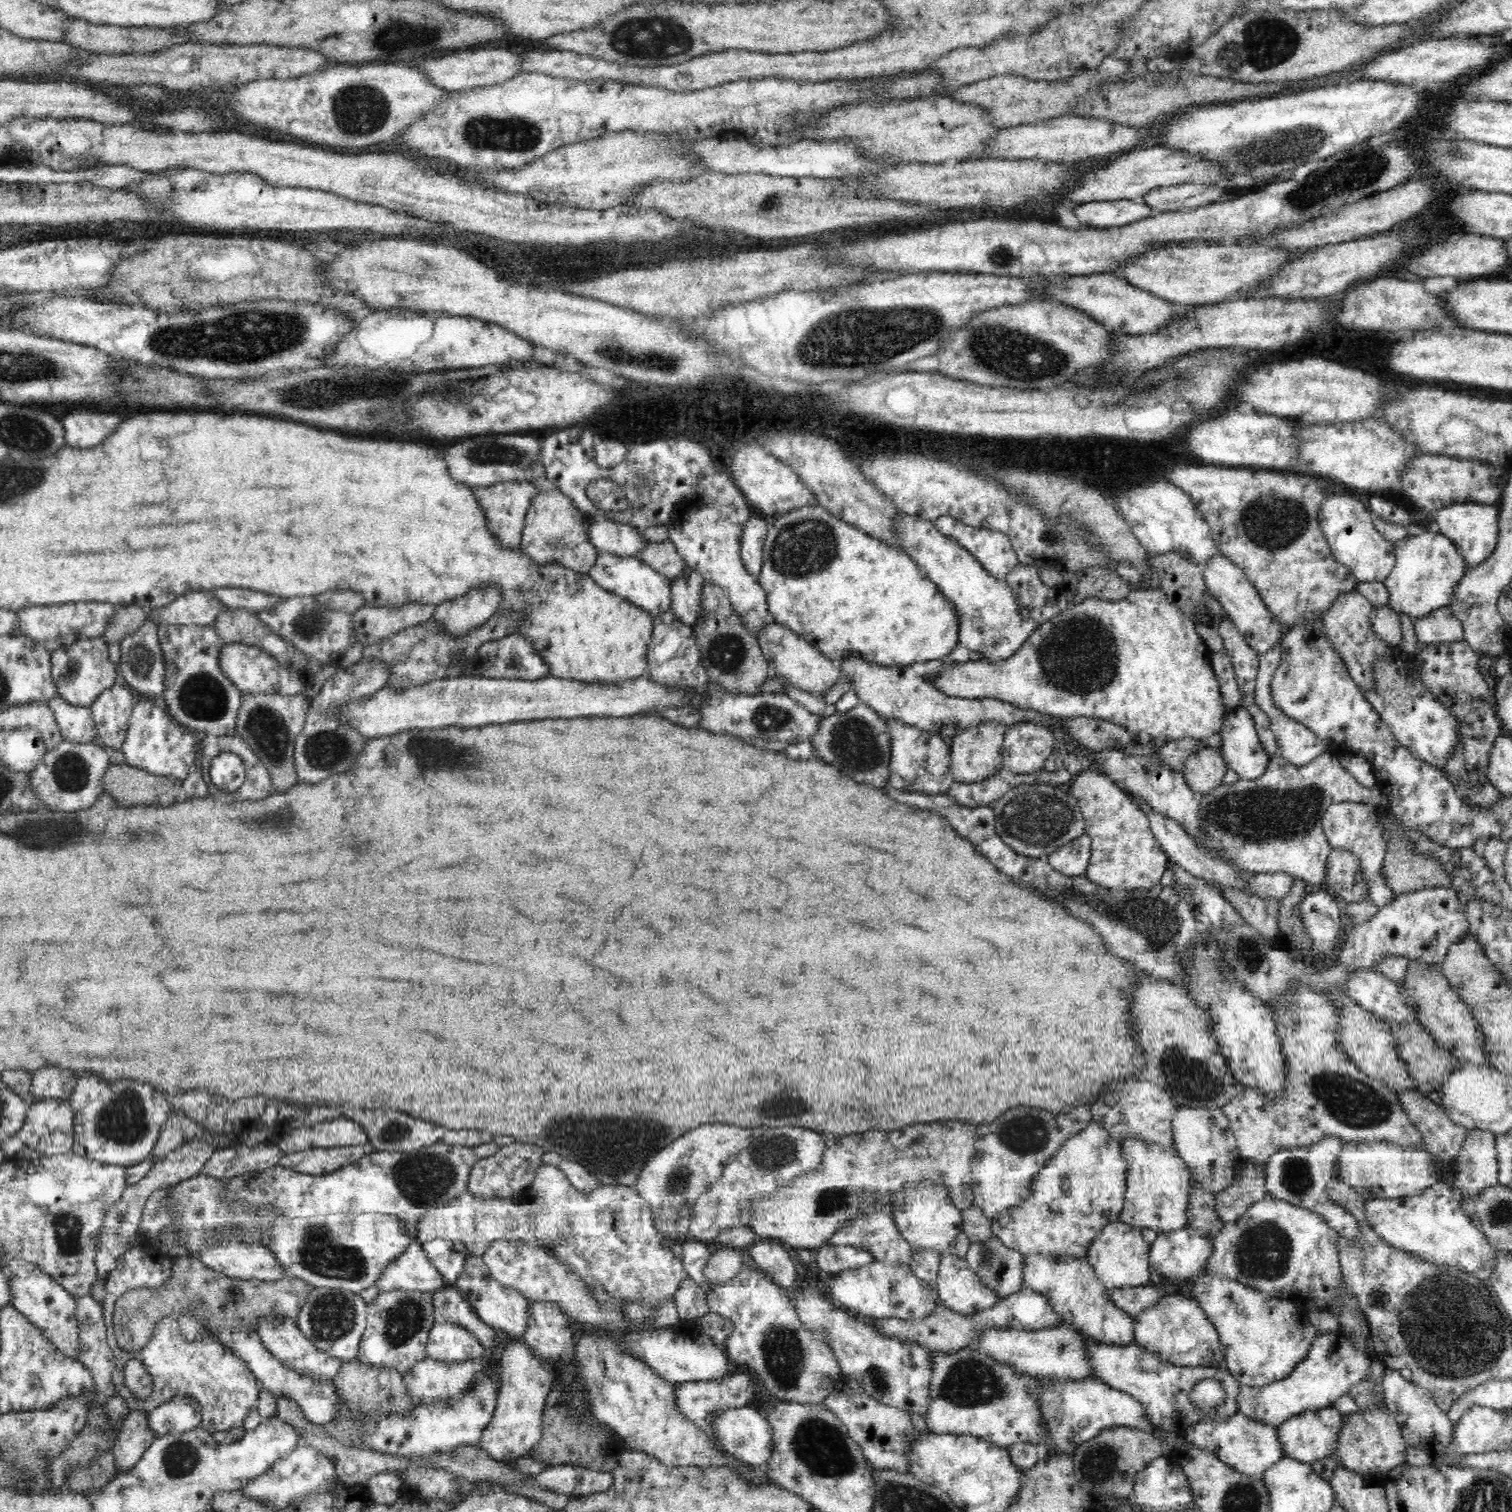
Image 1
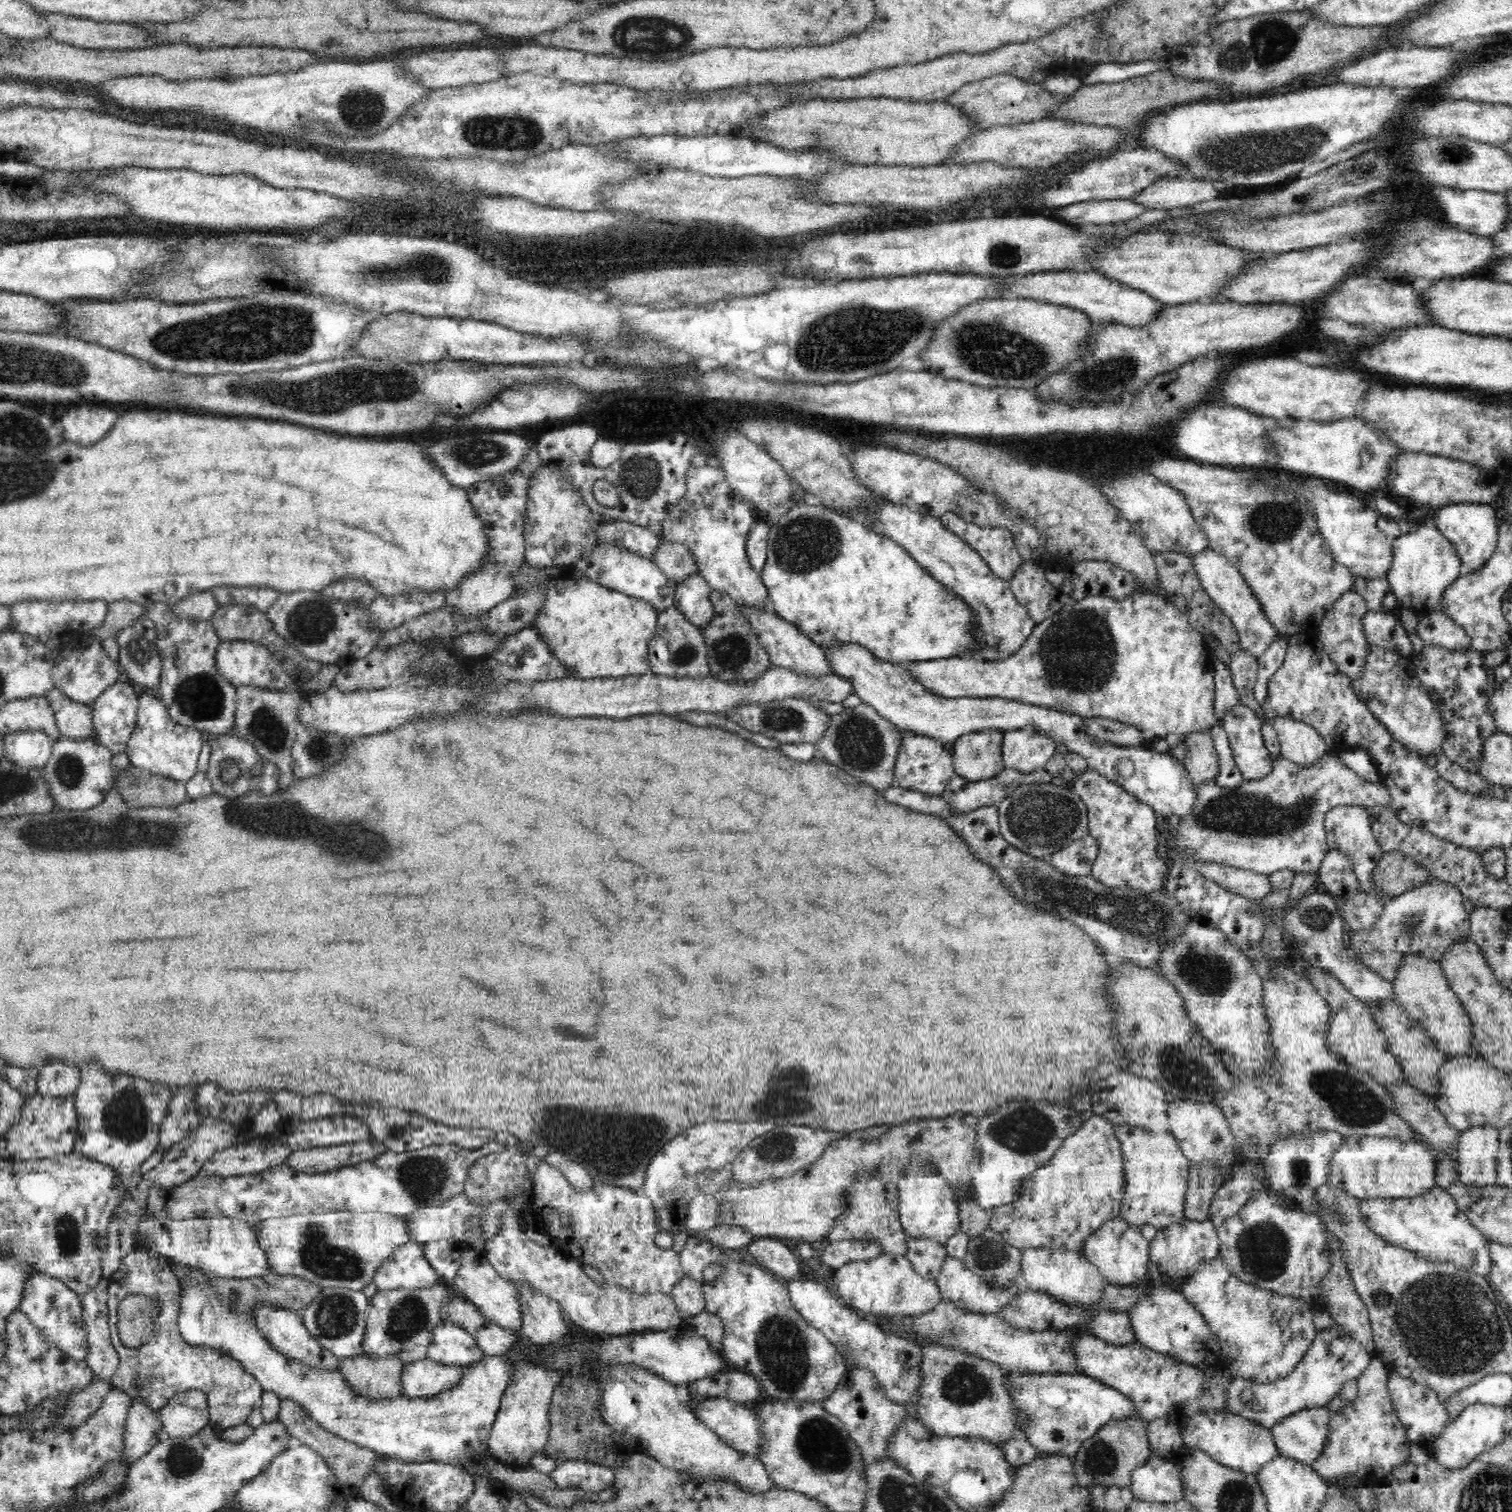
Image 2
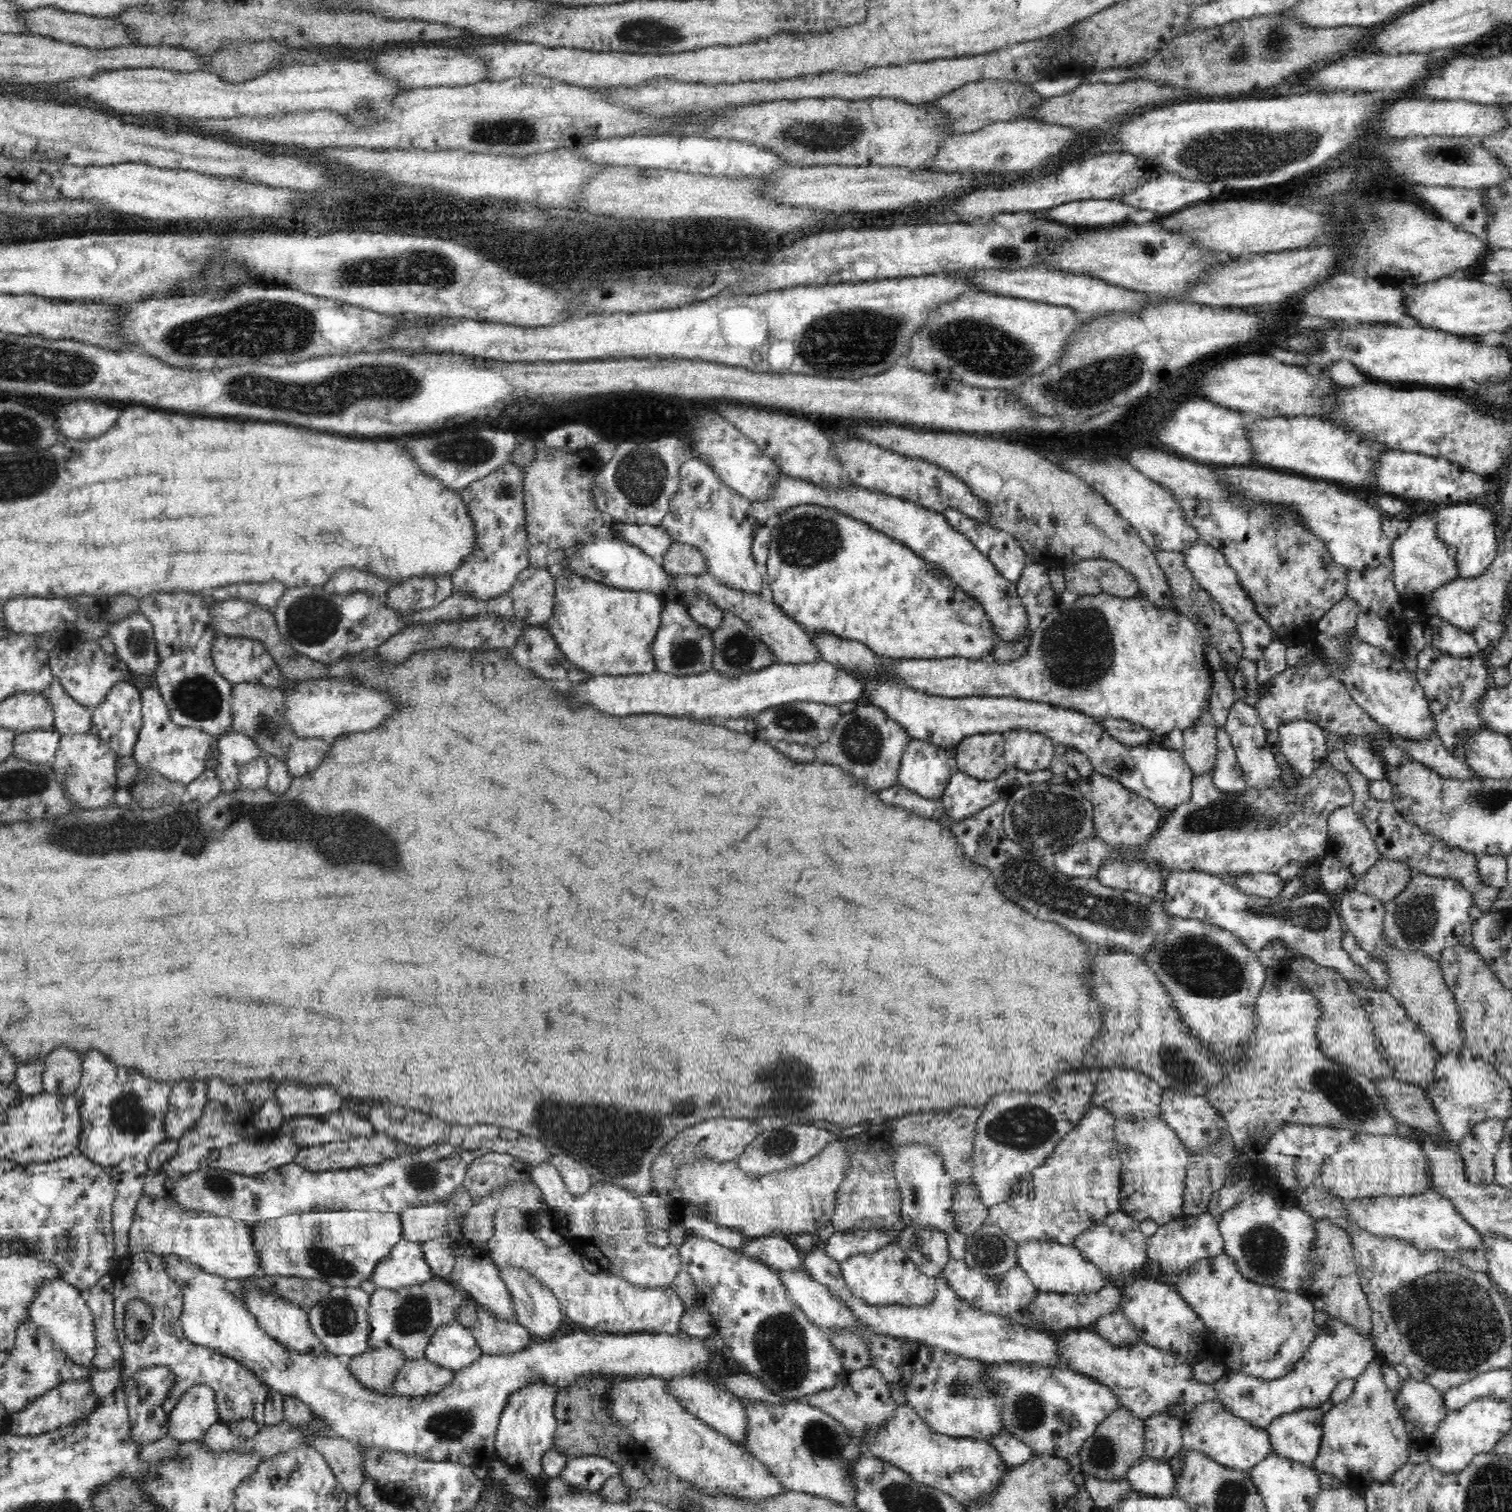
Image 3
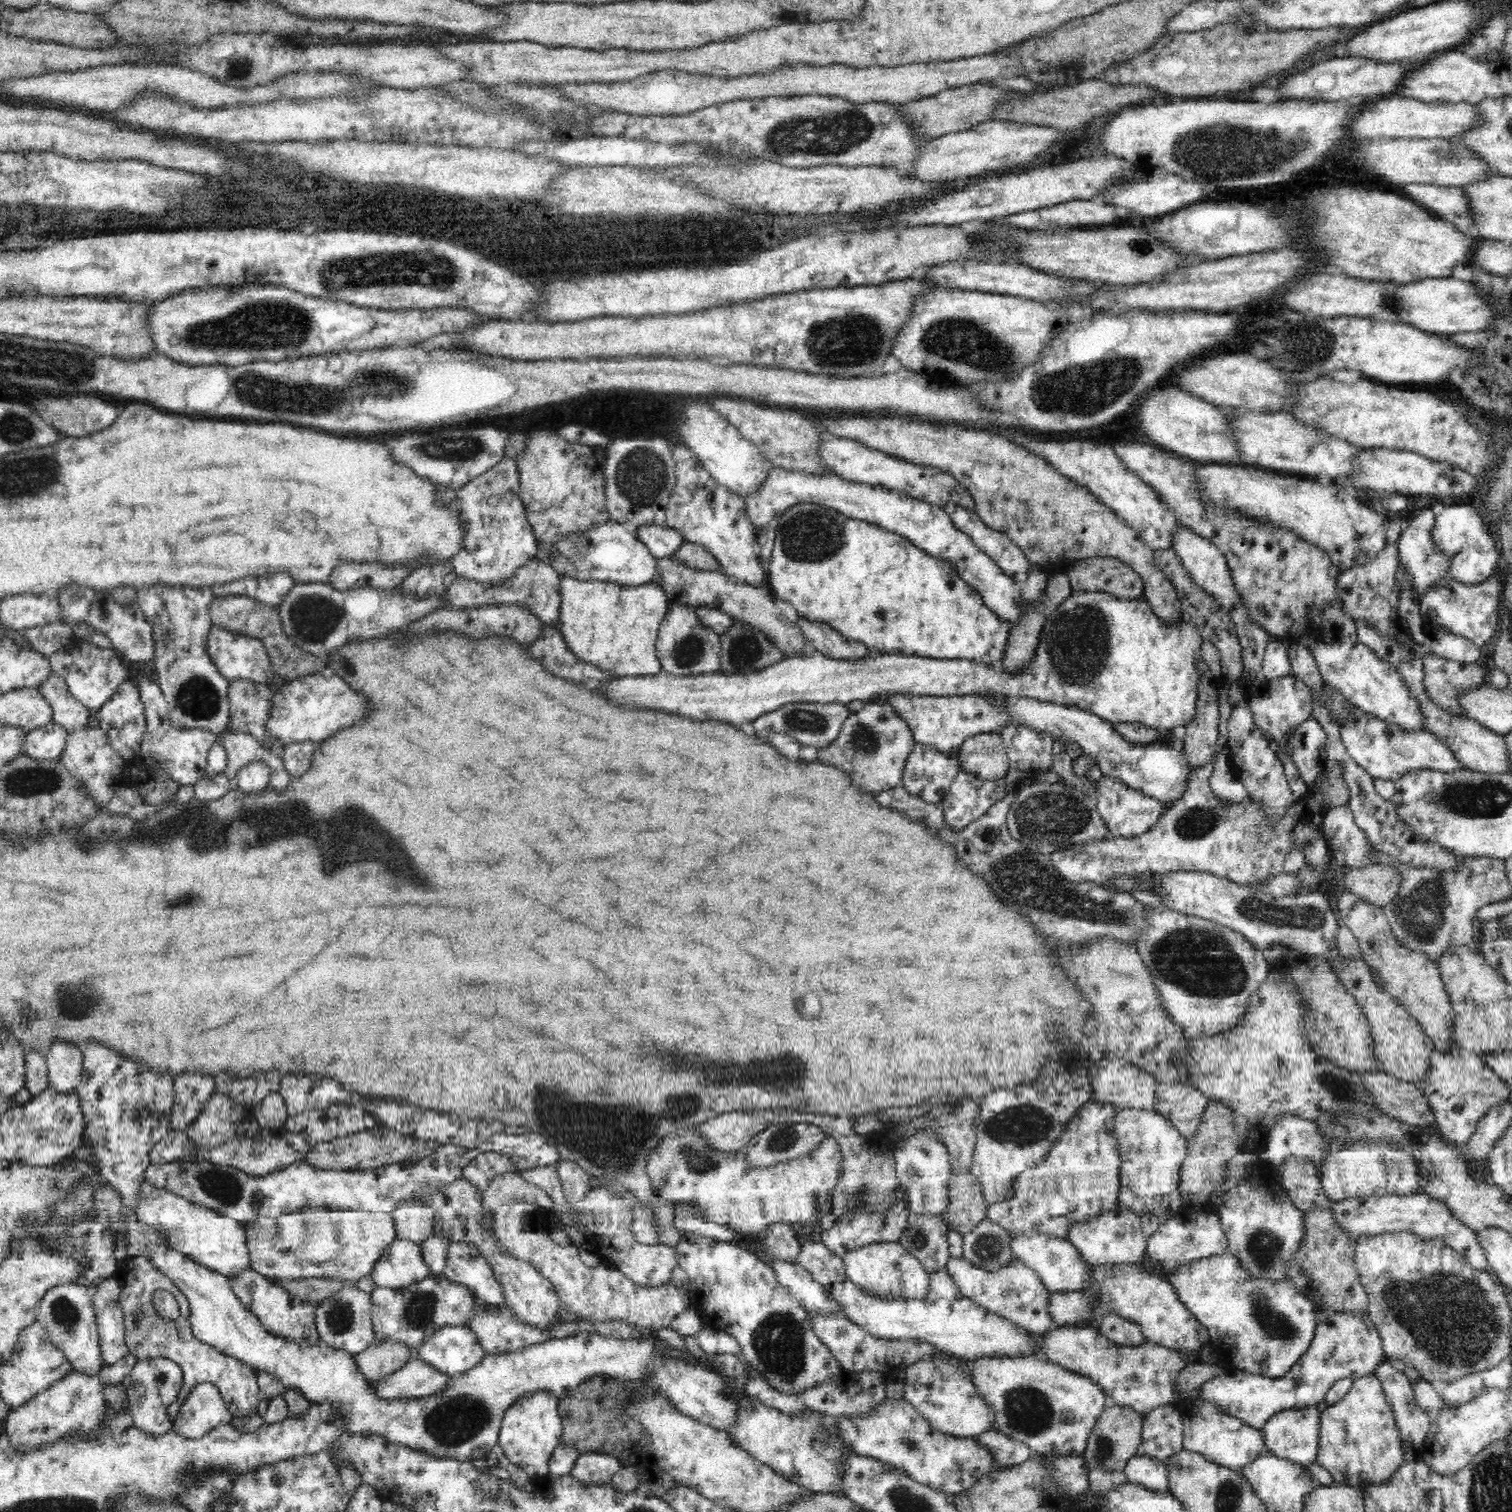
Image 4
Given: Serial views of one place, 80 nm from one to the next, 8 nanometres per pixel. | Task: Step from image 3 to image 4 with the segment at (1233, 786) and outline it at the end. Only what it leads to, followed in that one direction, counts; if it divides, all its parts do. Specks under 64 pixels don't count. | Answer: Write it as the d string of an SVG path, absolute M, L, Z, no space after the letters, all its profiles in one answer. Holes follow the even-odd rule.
M1228 748L1219 755L1209 778L1209 785L1217 799L1227 802L1230 806L1249 800L1248 791L1231 767Z

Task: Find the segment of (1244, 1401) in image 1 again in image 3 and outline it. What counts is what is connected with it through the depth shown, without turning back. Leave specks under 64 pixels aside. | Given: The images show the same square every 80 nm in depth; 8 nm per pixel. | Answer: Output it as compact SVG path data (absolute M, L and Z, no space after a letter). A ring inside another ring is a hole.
M1330 1317L1326 1324L1318 1326L1311 1346L1296 1363L1294 1370L1282 1378L1261 1379L1228 1370L1211 1387L1215 1400L1220 1401L1230 1414L1243 1418L1252 1426L1266 1428L1281 1414L1302 1410L1307 1406L1320 1407L1330 1399L1331 1392L1341 1380L1358 1378L1377 1359L1378 1351L1371 1334L1364 1335L1356 1325Z

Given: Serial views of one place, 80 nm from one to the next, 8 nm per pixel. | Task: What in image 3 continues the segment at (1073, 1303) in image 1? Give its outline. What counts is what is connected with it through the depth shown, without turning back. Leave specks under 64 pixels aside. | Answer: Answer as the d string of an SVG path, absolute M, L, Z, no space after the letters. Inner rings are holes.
M1028 1240L1018 1243L1016 1249L1018 1264L1028 1271L1036 1287L1044 1293L1088 1294L1100 1290L1107 1283L1097 1267L1088 1262L1082 1256L1080 1249L1073 1244ZM1120 1311L1102 1316L1096 1325L1096 1332L1111 1343L1124 1347L1131 1347L1139 1341L1136 1327Z

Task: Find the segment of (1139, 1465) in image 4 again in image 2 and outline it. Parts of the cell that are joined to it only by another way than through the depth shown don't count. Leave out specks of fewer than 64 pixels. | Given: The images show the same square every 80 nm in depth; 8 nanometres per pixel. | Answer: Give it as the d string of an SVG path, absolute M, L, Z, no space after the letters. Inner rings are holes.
M1154 1455L1131 1472L1134 1499L1150 1502L1172 1502L1183 1498L1177 1459Z

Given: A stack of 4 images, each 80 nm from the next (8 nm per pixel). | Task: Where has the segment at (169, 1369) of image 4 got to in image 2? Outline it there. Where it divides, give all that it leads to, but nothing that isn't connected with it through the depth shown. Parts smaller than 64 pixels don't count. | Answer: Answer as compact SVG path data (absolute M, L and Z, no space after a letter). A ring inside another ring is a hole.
M133 1398L123 1432L126 1461L134 1462L168 1436L160 1421L159 1409L152 1409L144 1398Z

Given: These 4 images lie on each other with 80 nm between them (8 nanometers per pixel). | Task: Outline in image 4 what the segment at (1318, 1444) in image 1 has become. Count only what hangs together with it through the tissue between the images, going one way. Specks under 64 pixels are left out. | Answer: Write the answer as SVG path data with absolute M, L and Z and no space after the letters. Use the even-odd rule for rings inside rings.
M1304 1404L1302 1408L1286 1409L1272 1415L1262 1427L1265 1450L1278 1458L1285 1458L1307 1467L1315 1462L1319 1444L1319 1422L1321 1411L1317 1405Z

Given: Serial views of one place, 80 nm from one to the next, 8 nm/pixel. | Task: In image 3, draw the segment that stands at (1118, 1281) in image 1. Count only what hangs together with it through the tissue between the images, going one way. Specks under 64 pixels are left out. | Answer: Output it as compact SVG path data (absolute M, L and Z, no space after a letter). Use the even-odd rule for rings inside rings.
M1121 1208L1112 1214L1106 1215L1102 1222L1094 1224L1092 1228L1080 1232L1074 1238L1073 1245L1080 1249L1082 1256L1094 1266L1107 1282L1115 1282L1117 1279L1141 1273L1141 1268L1147 1255L1146 1236L1140 1230L1141 1222L1128 1215Z

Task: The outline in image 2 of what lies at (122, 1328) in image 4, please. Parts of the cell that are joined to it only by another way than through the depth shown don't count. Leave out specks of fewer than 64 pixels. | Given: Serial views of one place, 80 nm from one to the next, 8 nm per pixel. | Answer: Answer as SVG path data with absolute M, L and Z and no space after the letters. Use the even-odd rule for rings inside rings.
M103 1278L82 1296L84 1321L88 1327L88 1356L86 1362L100 1379L110 1379L120 1364L120 1355L110 1334L110 1279Z

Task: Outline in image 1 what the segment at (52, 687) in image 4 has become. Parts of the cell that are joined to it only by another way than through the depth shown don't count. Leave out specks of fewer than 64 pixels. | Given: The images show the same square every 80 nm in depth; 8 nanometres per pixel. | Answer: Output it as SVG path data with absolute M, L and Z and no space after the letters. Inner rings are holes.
M56 694L49 700L49 708L55 713L55 720L63 740L70 743L98 741L97 730L90 707L73 706Z

